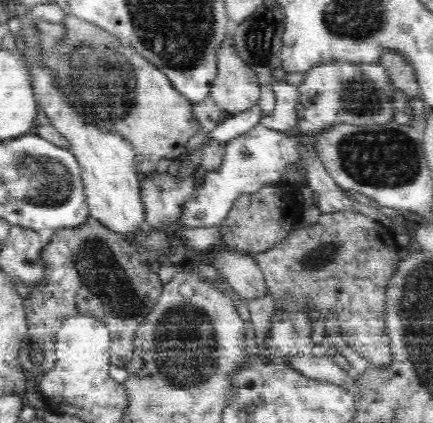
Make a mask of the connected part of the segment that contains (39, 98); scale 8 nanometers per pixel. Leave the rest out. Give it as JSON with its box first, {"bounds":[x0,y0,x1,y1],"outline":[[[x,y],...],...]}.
{"bounds":[29,61,152,236],"outline":[[[39,61],[31,62],[29,66],[38,109],[66,139],[66,148],[78,161],[89,215],[115,234],[127,236],[150,232],[152,229],[146,224],[145,203],[142,202],[141,176],[135,167],[135,150],[131,142],[109,130],[95,127],[87,122],[87,118],[79,118],[79,111],[59,94],[55,74],[47,70],[47,64]]]}

